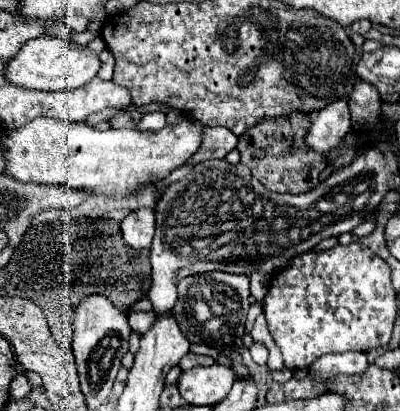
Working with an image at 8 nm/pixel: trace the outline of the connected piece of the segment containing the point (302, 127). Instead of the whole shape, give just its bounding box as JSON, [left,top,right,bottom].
[237,113,327,195]

